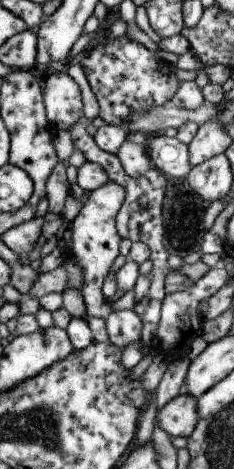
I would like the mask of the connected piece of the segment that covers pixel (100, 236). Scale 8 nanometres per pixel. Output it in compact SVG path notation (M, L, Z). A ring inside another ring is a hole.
M108 180L103 186L93 189L84 201L78 214L73 218L71 226L72 240L70 247L62 250L62 254L72 259L81 267L82 287L80 294L82 296L85 313L90 317L100 317L103 320L110 315L112 303L105 300L100 288L102 281L107 278L108 268L114 258L118 255L118 241L121 237L115 228L115 215L122 200L124 199L124 188L117 183Z

